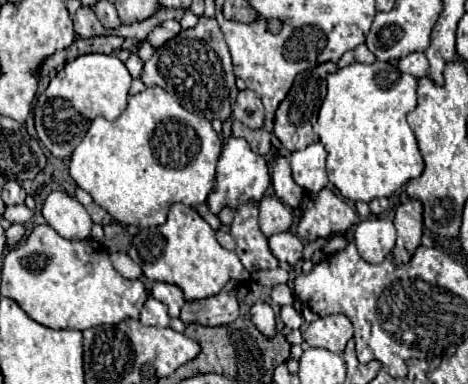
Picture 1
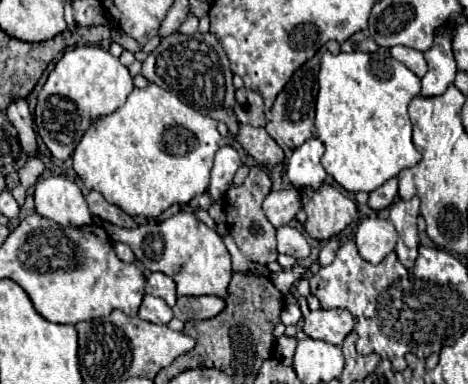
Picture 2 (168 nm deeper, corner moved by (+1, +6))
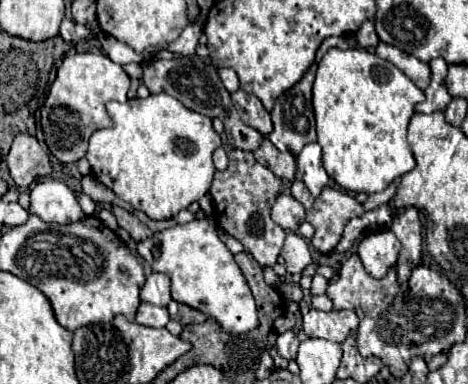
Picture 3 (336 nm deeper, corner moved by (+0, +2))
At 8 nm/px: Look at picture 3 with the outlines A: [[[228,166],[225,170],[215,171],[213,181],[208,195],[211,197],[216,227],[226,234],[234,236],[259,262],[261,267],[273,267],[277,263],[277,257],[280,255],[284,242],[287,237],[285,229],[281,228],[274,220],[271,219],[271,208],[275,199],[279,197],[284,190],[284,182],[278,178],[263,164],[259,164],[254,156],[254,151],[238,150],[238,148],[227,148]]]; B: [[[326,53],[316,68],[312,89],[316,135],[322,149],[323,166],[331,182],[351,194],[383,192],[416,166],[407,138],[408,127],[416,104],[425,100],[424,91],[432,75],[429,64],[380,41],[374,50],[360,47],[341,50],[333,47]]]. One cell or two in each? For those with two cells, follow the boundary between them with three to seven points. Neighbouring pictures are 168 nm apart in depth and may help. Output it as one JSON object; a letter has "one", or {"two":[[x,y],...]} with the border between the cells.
{"A":"one","B":{"two":[[373,50],[380,57],[396,65],[423,91]]}}

